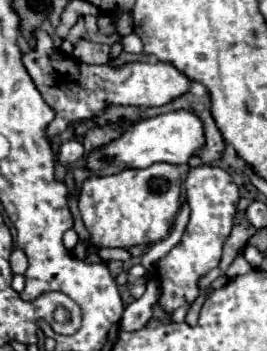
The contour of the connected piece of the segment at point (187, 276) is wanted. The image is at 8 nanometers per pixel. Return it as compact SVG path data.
M200 165L190 169L184 181L184 187L186 187L186 199L190 207L190 221L180 243L172 247L164 259L158 261L158 271L156 271L160 289L162 289L158 305L170 315L180 305L186 305L186 303L190 305L198 297L198 287L196 287L198 279L220 263L222 245L232 231L236 205L240 199L236 183L220 167Z

